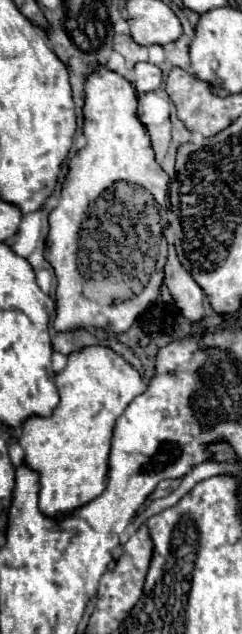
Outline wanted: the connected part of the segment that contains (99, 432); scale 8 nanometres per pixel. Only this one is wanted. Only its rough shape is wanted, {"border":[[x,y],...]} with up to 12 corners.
{"border":[[90,345],[56,373],[58,407],[20,445],[40,511],[106,489],[114,423],[148,383]]}

